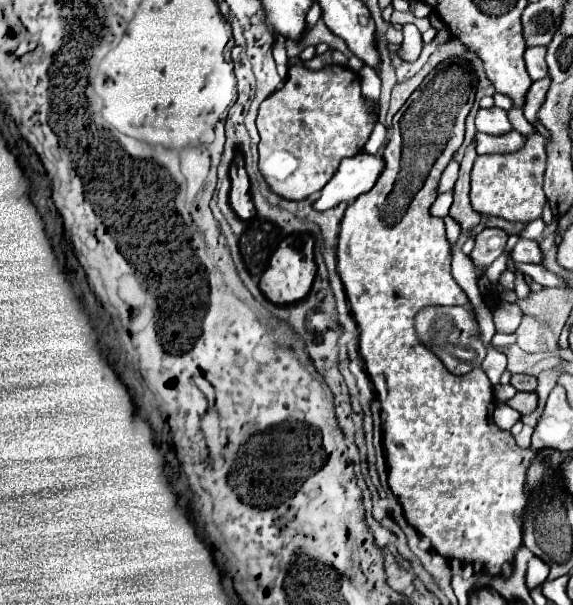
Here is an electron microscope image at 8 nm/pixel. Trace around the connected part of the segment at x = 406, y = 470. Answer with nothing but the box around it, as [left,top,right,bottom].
[336,63,536,575]

